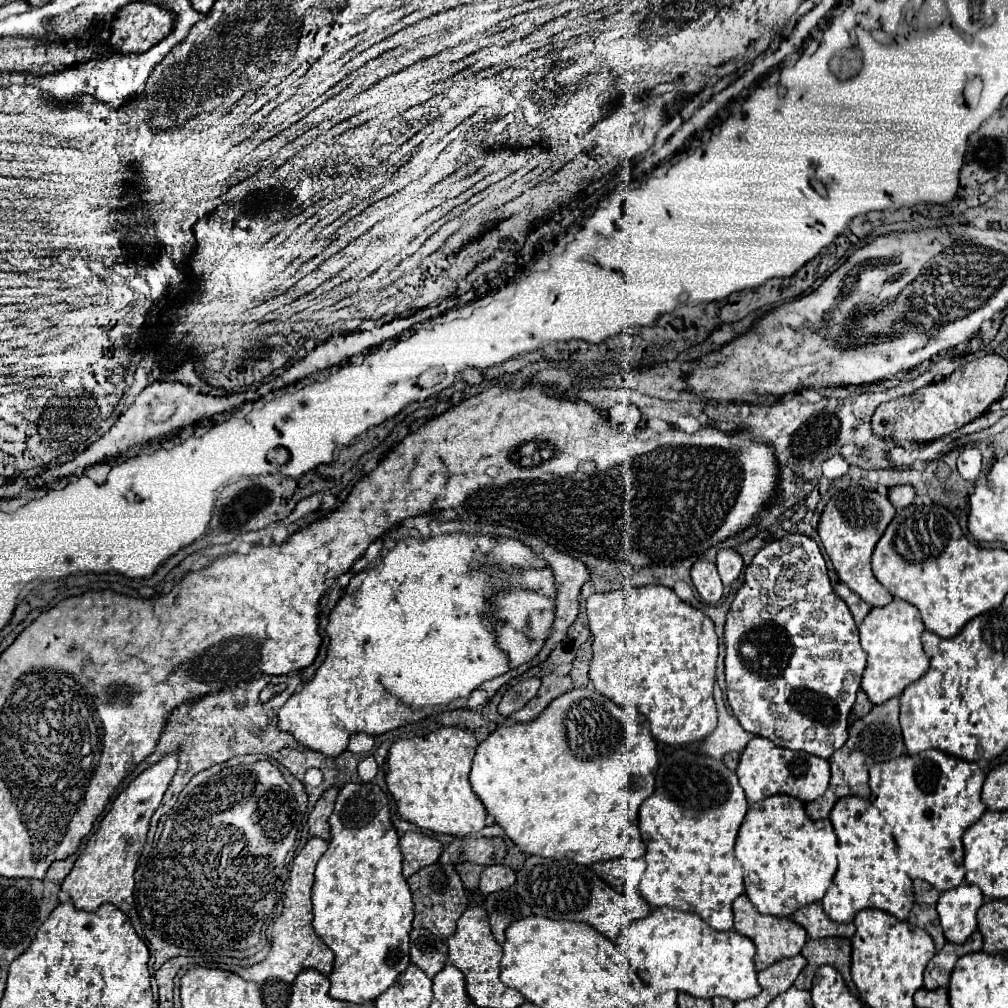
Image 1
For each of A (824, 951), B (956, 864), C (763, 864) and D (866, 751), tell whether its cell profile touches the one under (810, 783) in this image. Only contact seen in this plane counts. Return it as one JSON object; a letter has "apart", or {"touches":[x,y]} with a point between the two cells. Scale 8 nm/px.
{"A":"apart","B":"apart","C":{"touches":[779,793]},"D":{"touches":[827,786]}}

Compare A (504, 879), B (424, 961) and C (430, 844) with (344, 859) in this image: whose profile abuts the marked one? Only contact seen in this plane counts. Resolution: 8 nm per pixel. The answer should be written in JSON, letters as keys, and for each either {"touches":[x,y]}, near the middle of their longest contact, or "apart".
{"A":"apart","B":{"touches":[408,946]},"C":{"touches":[402,858]}}

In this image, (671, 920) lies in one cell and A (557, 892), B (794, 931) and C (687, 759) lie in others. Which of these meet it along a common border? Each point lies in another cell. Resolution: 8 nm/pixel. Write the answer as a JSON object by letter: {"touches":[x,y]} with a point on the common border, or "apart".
{"A":{"touches":[629,925]},"B":{"touches":[753,945]},"C":{"touches":[700,918]}}

